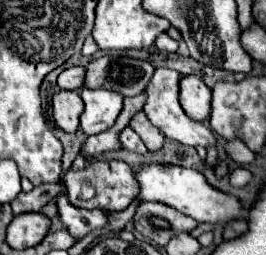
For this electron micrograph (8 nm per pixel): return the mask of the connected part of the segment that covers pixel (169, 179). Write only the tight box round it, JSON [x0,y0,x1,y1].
[135,163,247,225]

